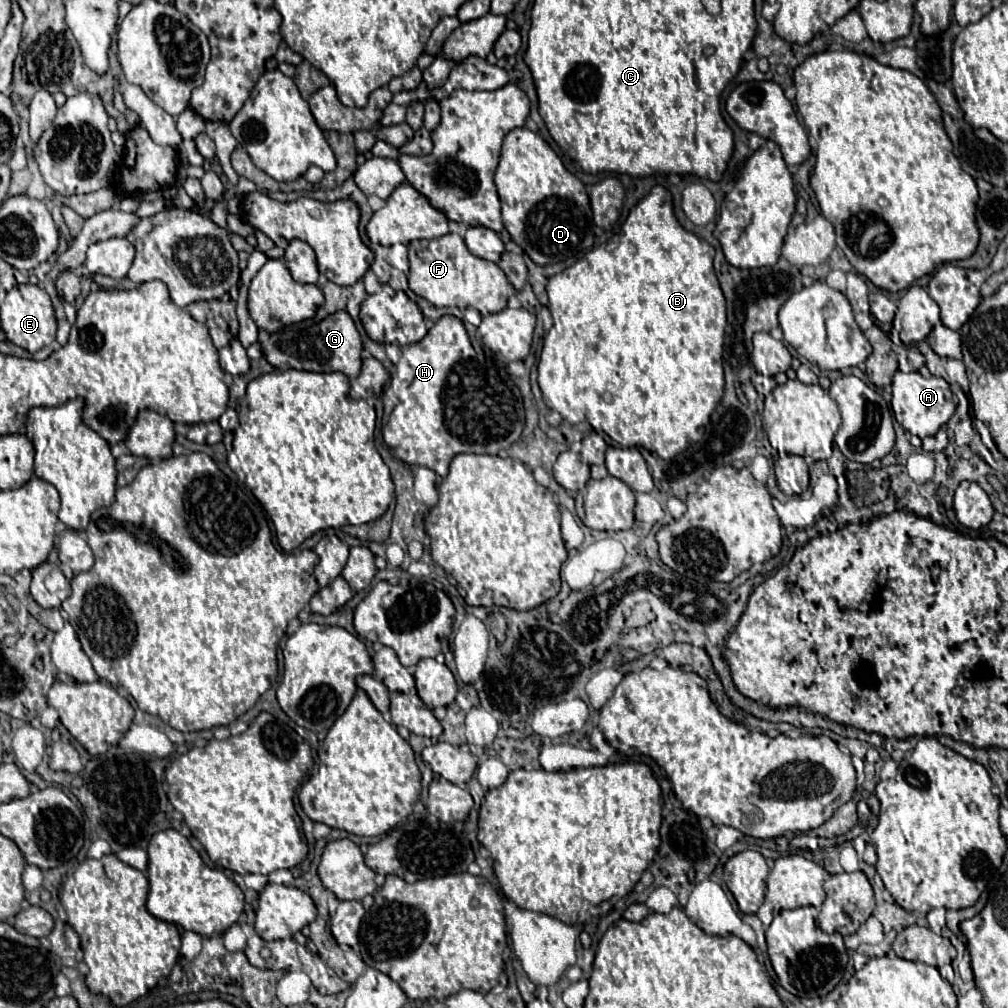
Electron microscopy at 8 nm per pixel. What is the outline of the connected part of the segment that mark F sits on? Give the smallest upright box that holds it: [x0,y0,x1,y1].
[409,233,515,362]

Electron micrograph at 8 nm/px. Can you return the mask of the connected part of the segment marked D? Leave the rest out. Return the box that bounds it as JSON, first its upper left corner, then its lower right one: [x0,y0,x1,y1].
[495,127,595,265]

